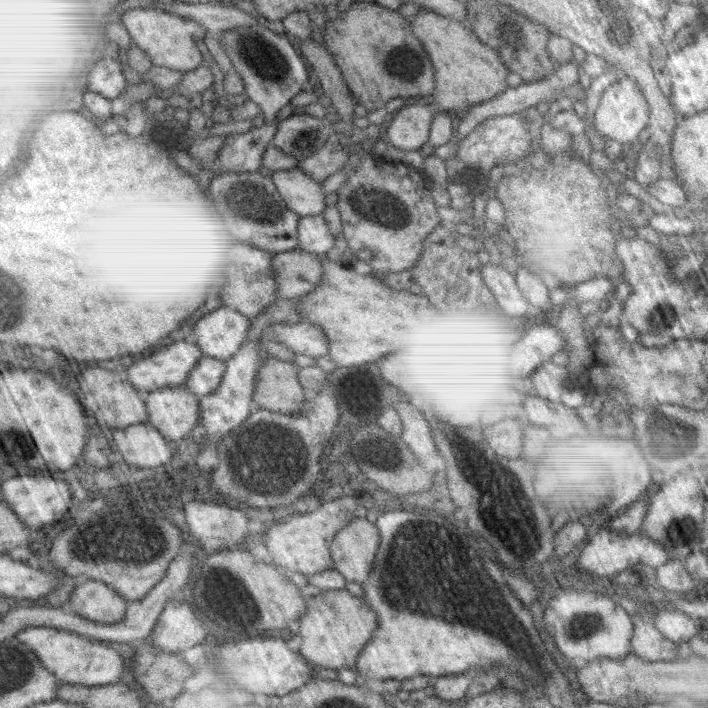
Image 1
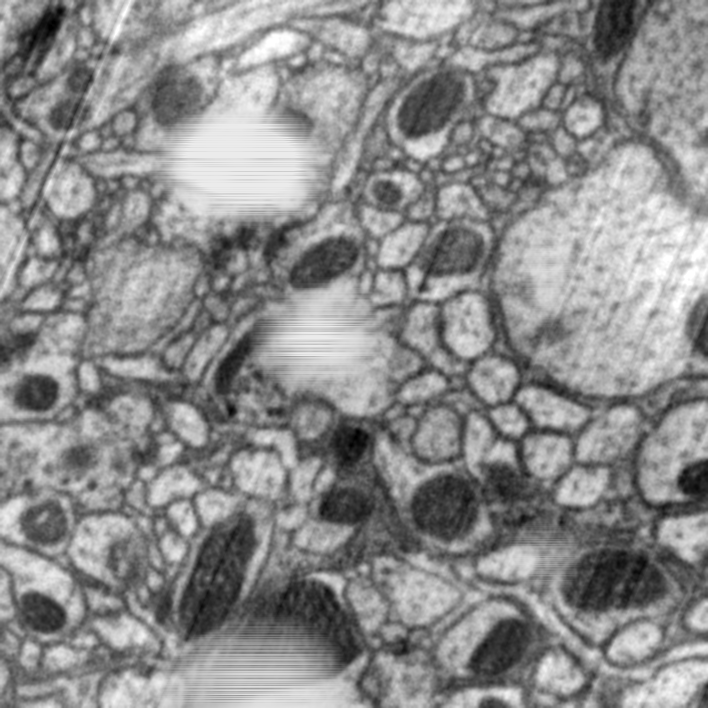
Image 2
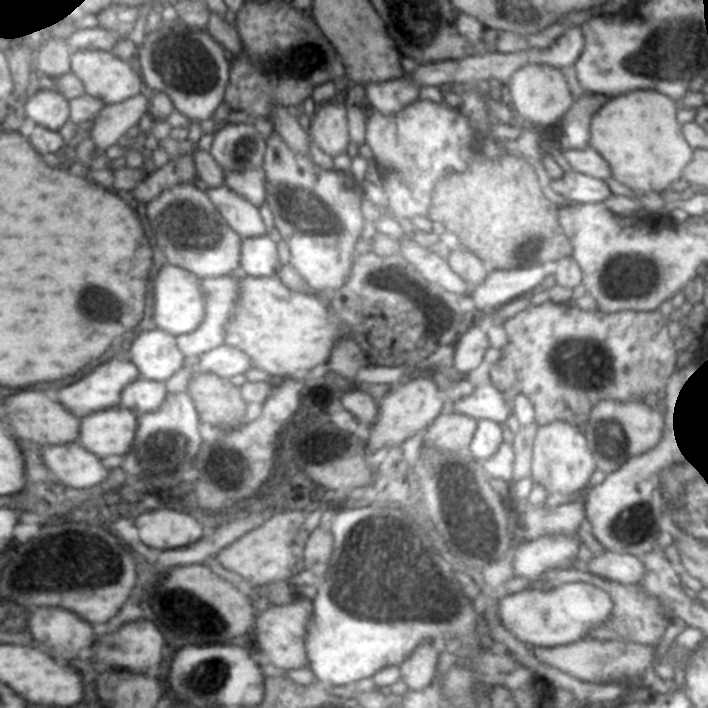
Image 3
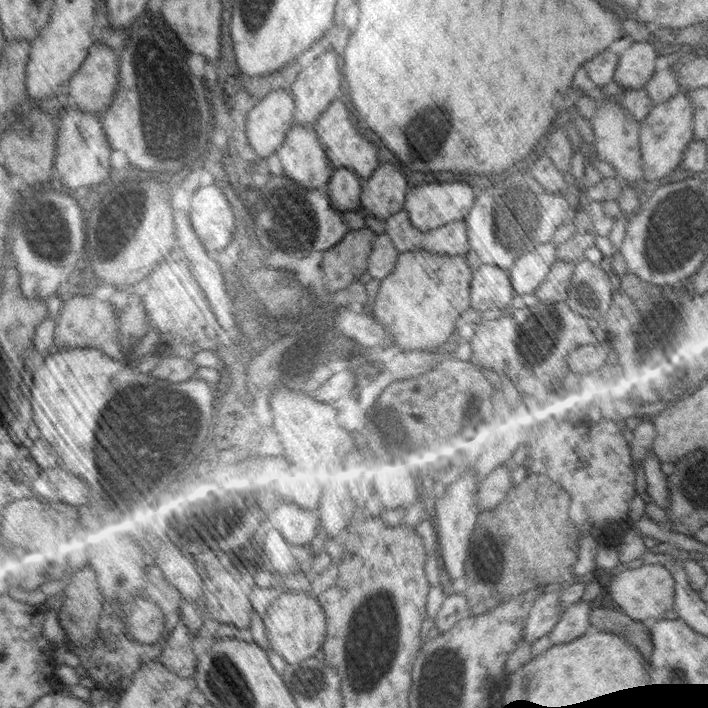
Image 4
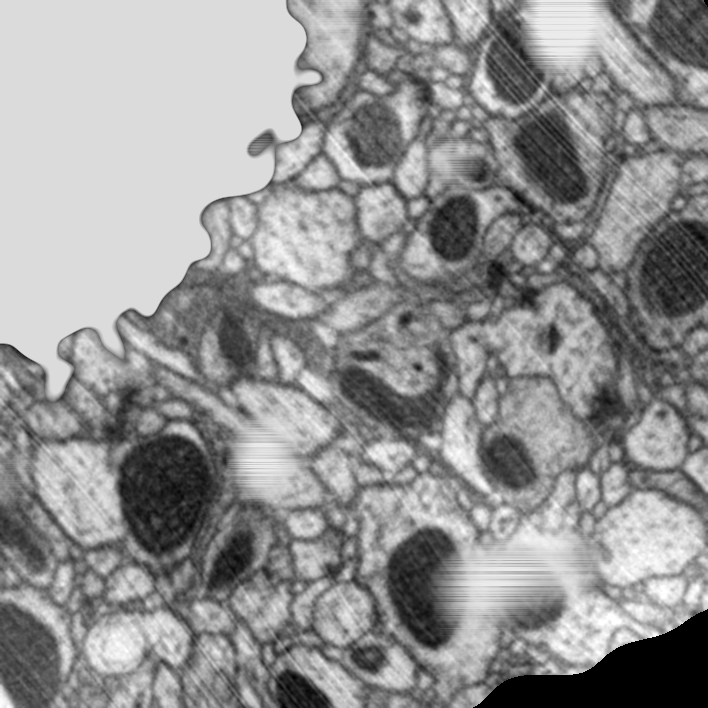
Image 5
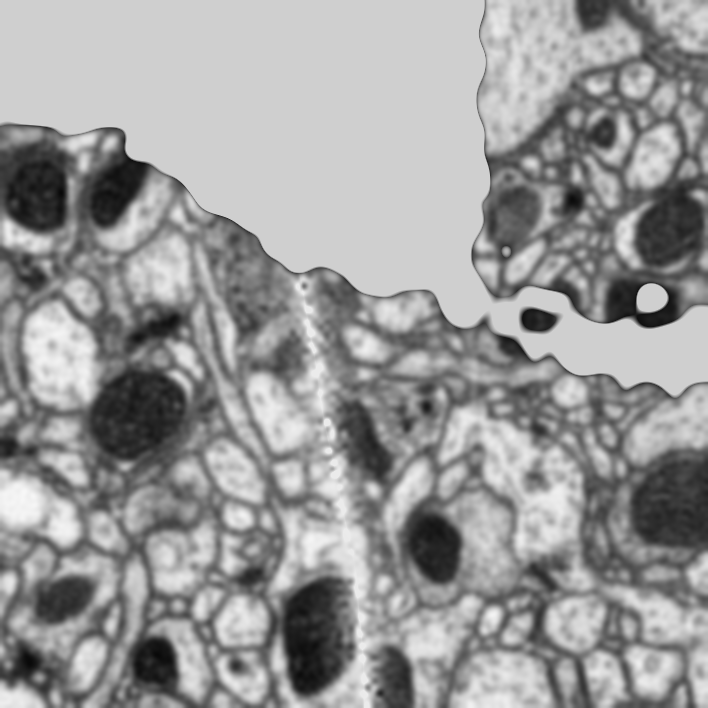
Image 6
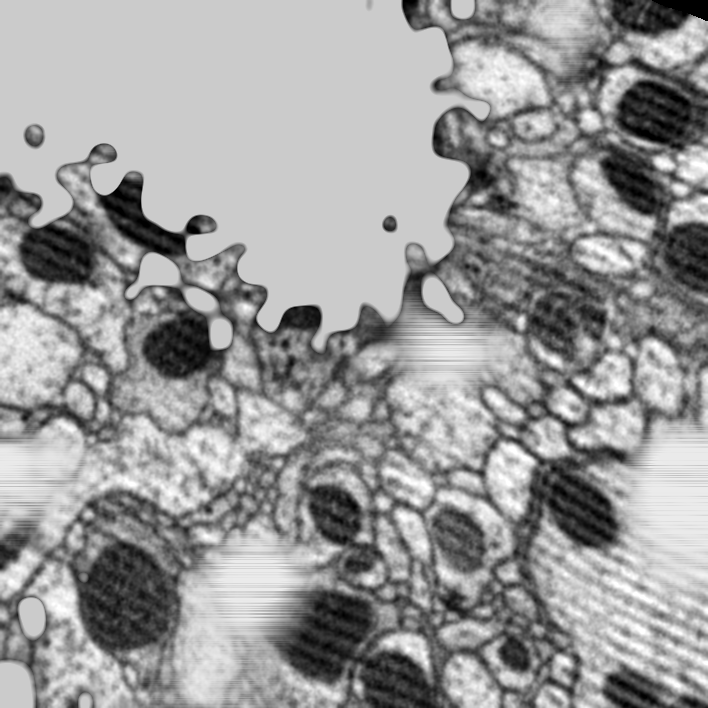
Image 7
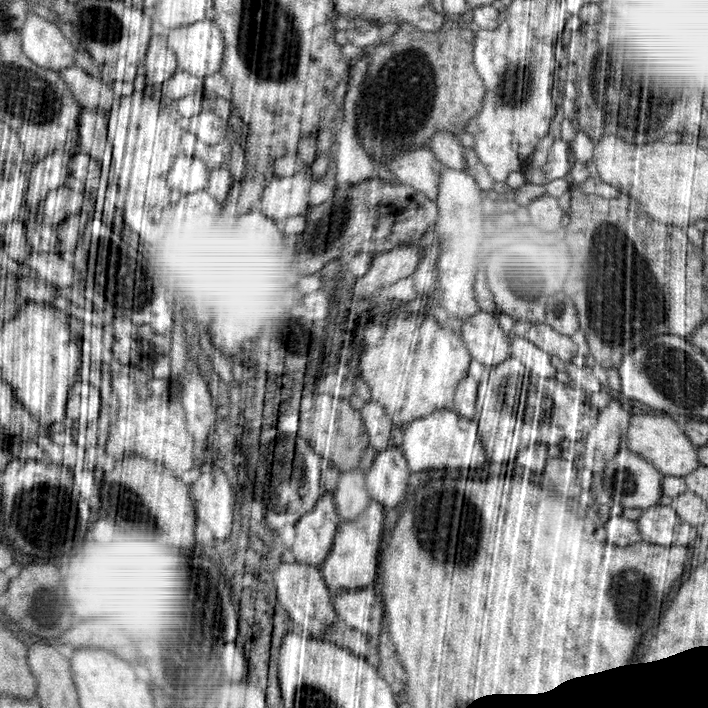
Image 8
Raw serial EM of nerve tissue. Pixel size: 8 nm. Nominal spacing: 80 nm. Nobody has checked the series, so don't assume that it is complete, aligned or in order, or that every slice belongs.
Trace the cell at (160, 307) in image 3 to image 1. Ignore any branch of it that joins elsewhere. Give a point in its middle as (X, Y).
(247, 286)

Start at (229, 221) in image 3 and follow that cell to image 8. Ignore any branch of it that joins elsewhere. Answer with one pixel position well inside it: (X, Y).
(539, 364)

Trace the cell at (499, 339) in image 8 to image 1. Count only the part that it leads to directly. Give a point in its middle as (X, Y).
(314, 238)

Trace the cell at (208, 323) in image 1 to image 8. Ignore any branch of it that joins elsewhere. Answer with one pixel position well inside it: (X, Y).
(386, 480)

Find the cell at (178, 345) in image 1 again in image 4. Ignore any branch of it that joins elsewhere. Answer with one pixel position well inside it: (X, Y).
(344, 145)

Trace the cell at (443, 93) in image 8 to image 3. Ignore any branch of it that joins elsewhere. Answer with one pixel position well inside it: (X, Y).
(498, 210)

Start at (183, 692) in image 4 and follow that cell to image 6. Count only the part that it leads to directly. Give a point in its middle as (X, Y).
(90, 655)

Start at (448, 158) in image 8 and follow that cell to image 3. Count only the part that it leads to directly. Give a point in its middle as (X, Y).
(467, 265)

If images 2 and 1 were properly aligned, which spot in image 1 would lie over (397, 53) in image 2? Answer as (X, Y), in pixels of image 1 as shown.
(284, 0)

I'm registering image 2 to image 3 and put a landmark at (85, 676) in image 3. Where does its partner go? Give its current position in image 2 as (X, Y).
(628, 698)

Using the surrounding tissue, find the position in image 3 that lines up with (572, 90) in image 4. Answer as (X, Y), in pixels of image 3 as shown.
(63, 169)

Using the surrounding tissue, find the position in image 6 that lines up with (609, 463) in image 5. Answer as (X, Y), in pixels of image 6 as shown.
(522, 612)

